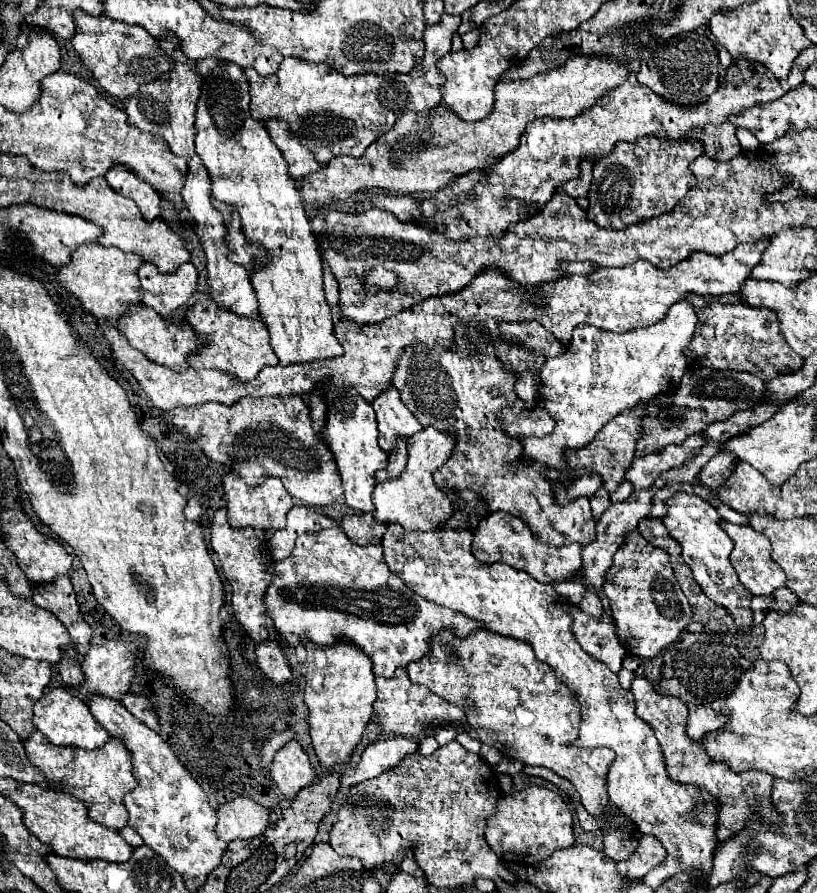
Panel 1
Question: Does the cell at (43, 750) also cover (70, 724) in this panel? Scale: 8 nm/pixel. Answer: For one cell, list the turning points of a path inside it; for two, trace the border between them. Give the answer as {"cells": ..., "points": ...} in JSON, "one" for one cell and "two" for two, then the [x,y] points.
{"cells":"two","points":[[37,731],[41,732],[43,737],[46,737],[50,742],[58,746],[75,746],[90,750],[95,750],[106,744],[110,736]]}

